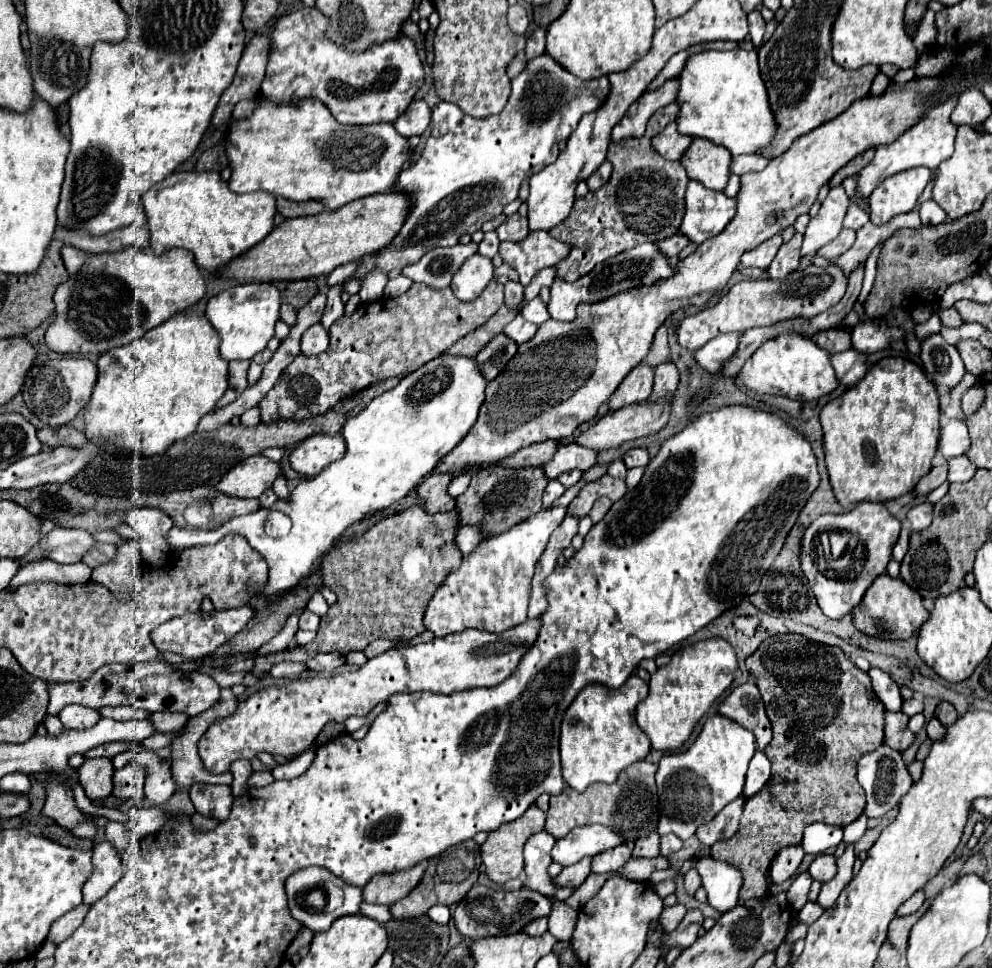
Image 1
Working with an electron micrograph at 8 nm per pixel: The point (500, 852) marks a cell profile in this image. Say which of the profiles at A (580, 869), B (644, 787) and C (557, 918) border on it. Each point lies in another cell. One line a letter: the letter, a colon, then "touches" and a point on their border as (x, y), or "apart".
A: apart
B: touches (545, 821)
C: apart

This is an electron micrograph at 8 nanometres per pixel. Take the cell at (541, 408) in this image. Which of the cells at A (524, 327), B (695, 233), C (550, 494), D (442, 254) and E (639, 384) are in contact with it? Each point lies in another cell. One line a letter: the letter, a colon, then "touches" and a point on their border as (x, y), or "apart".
A: touches (530, 338)
B: touches (725, 227)
C: apart
D: apart
E: touches (623, 379)

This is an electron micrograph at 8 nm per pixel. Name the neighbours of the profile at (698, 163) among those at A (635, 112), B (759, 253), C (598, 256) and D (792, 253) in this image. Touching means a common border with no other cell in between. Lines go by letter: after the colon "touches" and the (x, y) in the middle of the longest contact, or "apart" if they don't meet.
A: apart
B: apart
C: touches (684, 169)
D: apart

